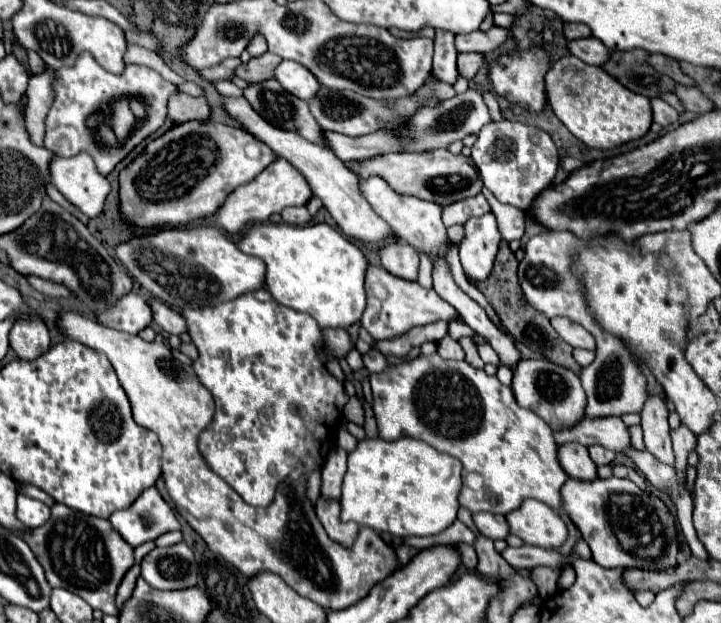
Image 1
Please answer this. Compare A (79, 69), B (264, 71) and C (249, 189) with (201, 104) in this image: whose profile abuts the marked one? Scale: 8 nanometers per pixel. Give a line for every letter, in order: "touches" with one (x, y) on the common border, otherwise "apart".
A: touches (167, 103)
B: apart
C: apart

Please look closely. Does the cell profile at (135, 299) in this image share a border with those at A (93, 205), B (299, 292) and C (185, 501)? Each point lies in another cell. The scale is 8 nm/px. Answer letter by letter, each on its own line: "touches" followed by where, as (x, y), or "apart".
A: apart
B: apart
C: touches (113, 328)

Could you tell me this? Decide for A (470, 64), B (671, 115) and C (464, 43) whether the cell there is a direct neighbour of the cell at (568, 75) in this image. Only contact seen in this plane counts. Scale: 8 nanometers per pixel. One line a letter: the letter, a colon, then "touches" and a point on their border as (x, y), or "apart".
A: apart
B: touches (651, 109)
C: apart

